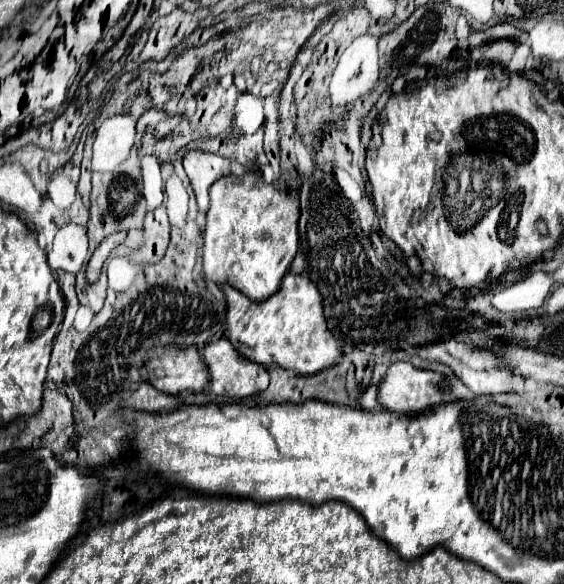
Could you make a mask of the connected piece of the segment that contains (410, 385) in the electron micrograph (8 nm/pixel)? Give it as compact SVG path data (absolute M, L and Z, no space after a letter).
M399 362L399 364L391 364L387 368L387 372L383 374L381 382L379 382L379 404L381 408L389 410L389 412L421 412L425 408L431 408L433 404L441 404L447 394L449 394L449 382L445 382L445 388L441 382L433 380L433 372L431 370L421 370L415 368L409 362Z

